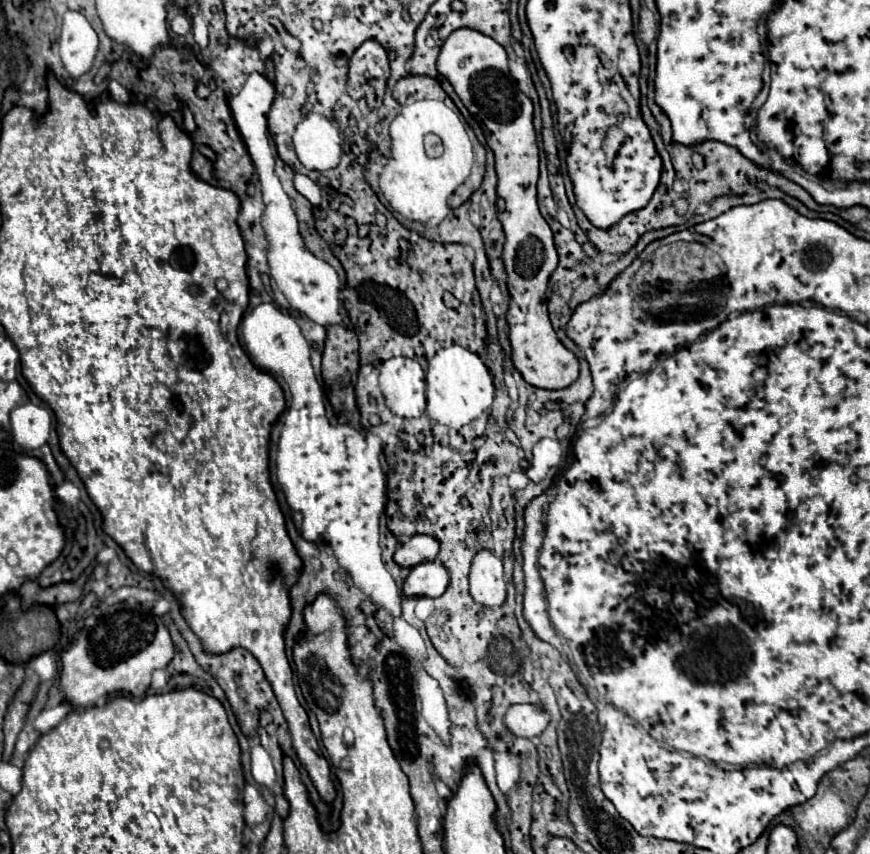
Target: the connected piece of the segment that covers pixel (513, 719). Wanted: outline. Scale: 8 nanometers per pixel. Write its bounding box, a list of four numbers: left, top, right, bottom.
[505,705,551,737]

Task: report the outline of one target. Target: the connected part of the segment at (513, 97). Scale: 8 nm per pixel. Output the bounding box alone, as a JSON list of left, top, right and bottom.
[437,29,579,387]

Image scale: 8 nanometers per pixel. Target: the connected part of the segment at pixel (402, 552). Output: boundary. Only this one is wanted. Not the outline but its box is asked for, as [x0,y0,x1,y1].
[395,535,439,567]

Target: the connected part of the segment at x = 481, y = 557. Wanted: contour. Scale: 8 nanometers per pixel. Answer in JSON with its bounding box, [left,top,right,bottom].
[469,551,505,607]

